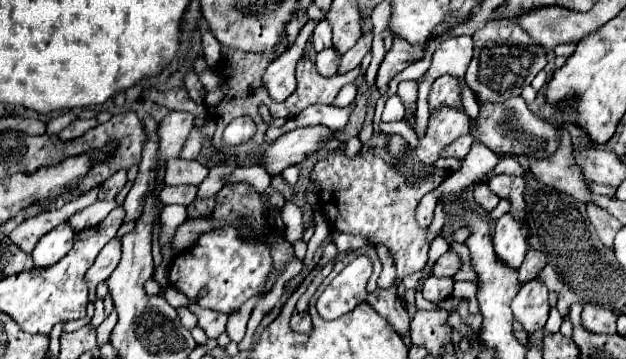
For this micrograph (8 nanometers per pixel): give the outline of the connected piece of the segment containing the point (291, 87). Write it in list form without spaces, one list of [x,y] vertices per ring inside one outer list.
[[[320,19],[308,21],[302,27],[302,31],[300,31],[296,43],[292,45],[292,49],[288,49],[288,53],[280,55],[274,63],[268,65],[268,69],[264,73],[264,85],[266,85],[266,89],[268,89],[268,93],[270,93],[270,97],[274,101],[282,103],[282,101],[286,101],[296,91],[296,75],[294,75],[294,69],[296,69],[298,59],[304,53],[304,45],[306,45],[308,37],[312,35],[312,31],[314,31],[314,27],[316,27],[318,21]]]

